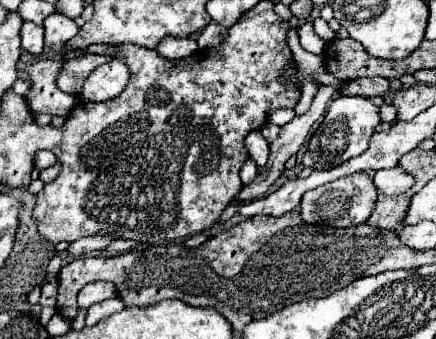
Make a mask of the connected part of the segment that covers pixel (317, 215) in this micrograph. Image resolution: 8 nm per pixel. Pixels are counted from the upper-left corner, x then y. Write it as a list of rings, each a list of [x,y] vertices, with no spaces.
[[[354,173],[342,179],[336,179],[332,183],[320,185],[312,191],[306,191],[306,195],[302,195],[300,201],[300,215],[304,223],[310,225],[326,225],[326,227],[340,227],[340,229],[348,229],[348,227],[356,227],[368,221],[374,203],[376,203],[376,187],[372,183],[372,177],[368,173]]]

